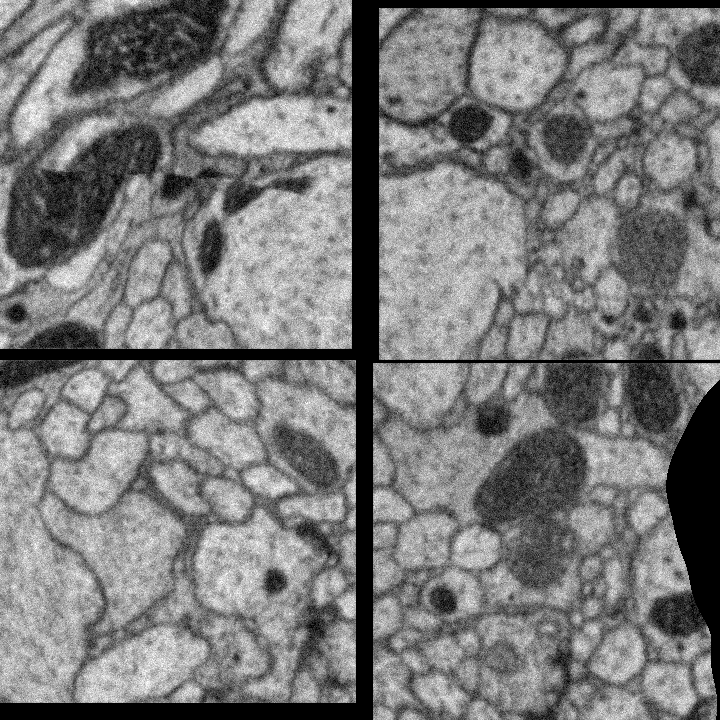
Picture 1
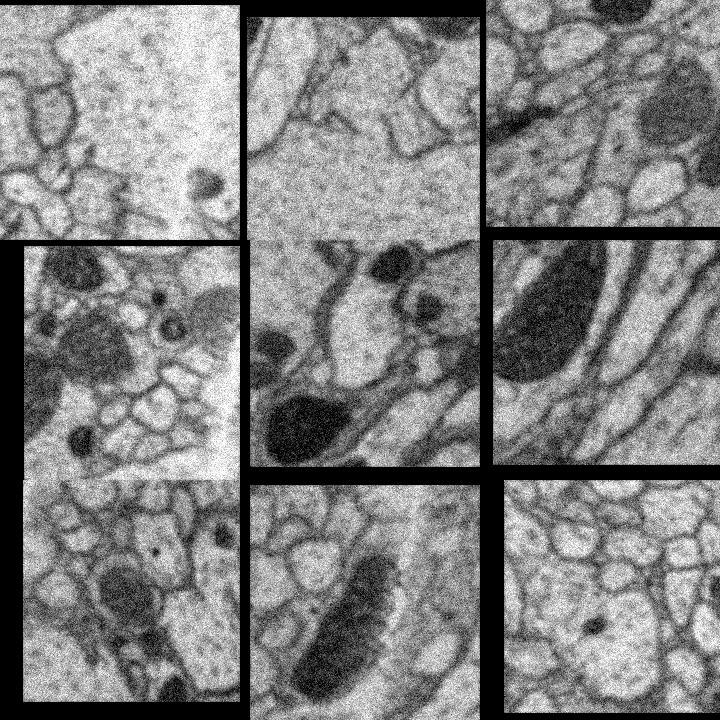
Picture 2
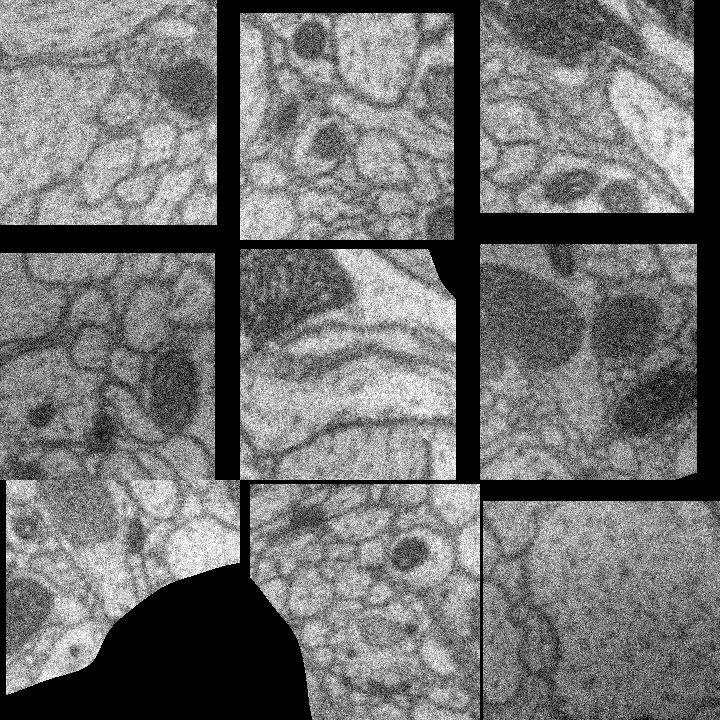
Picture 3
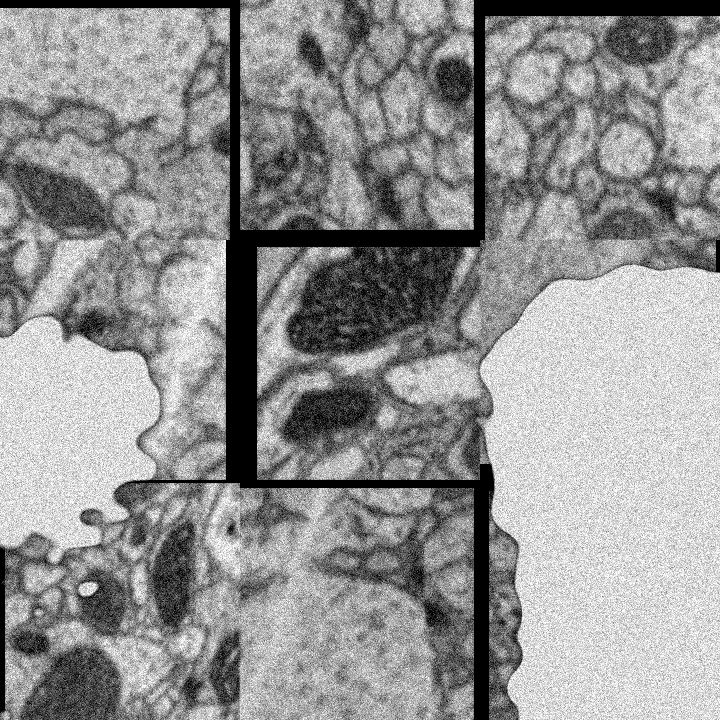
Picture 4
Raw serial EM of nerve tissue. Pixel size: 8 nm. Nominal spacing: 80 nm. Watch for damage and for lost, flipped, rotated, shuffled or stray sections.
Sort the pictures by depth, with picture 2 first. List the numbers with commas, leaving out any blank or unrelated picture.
2, 1, 3, 4

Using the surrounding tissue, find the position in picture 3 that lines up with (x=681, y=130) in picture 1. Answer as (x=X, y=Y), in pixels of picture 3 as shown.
(x=185, y=496)

